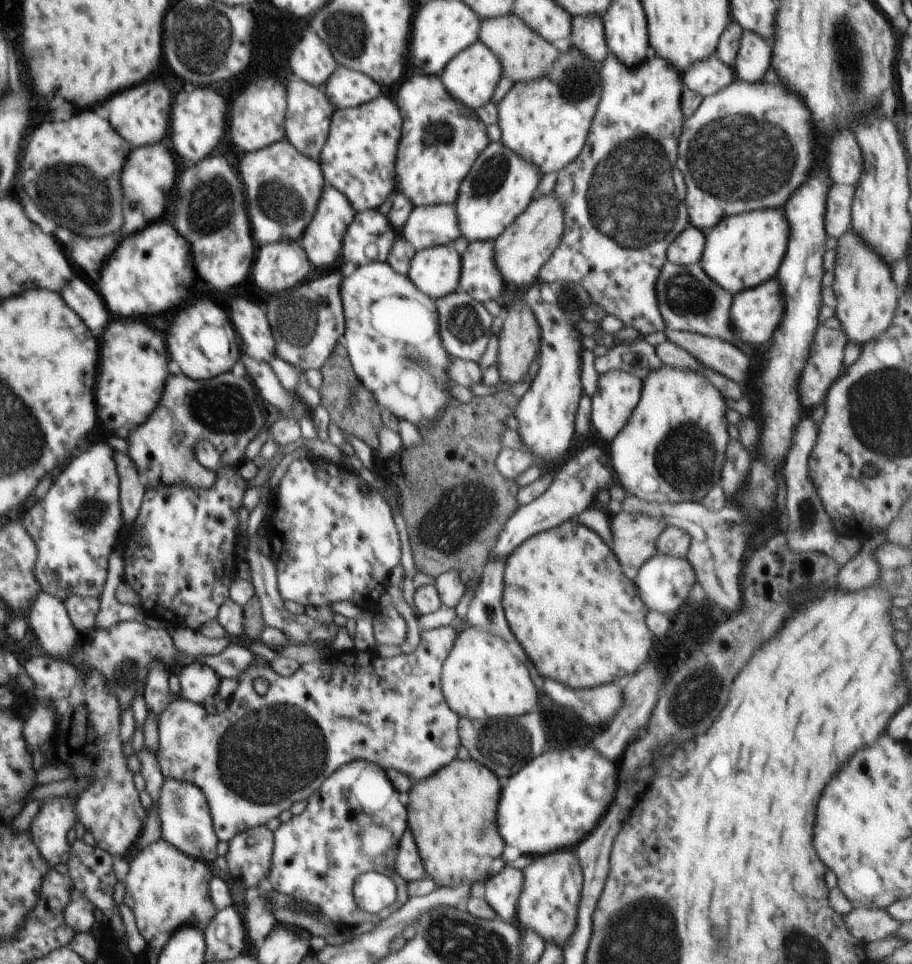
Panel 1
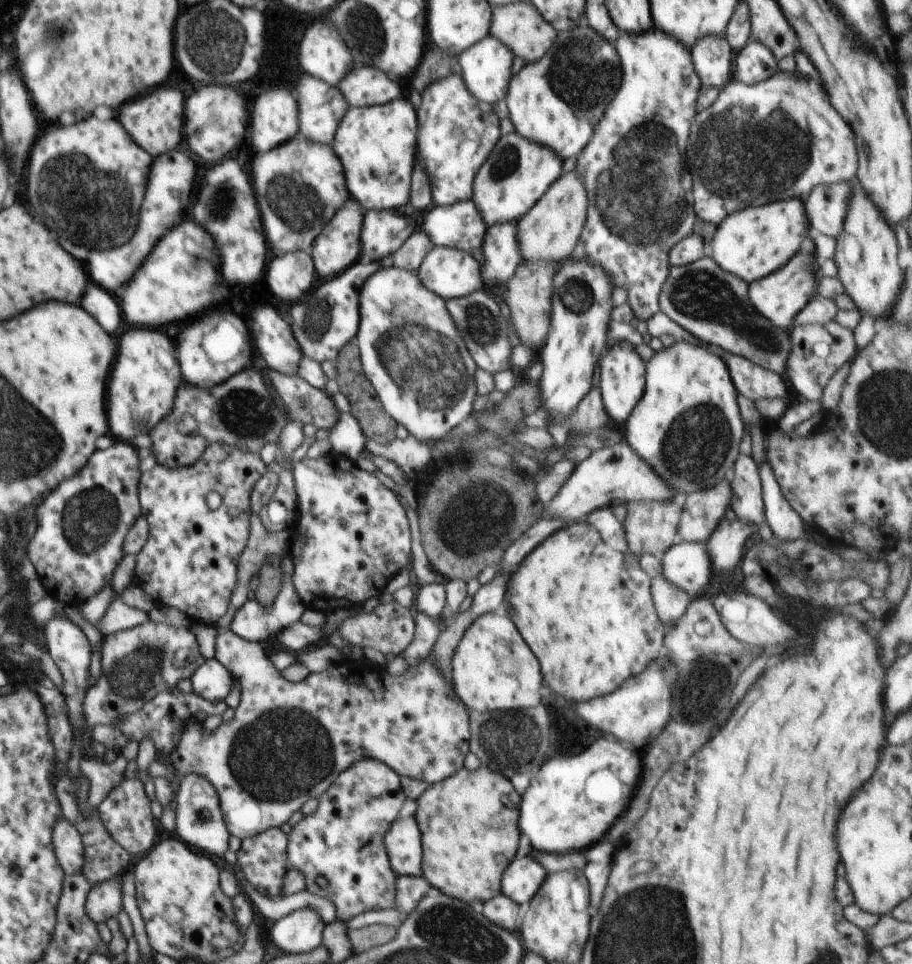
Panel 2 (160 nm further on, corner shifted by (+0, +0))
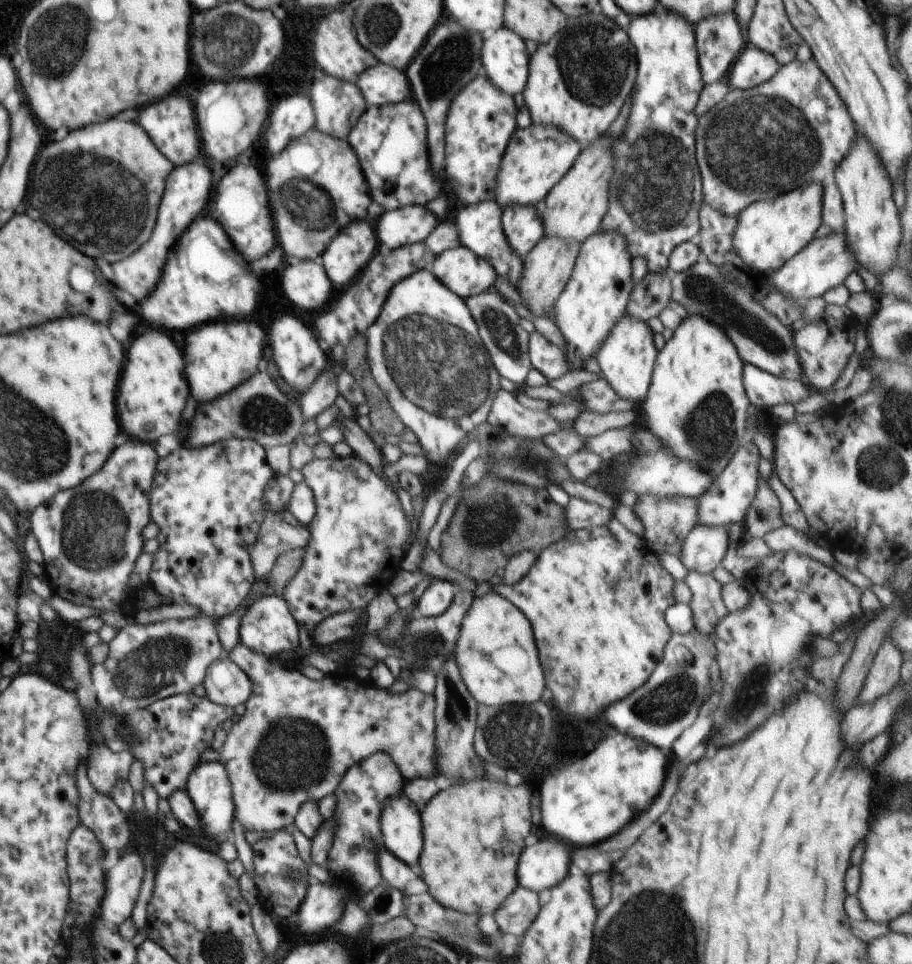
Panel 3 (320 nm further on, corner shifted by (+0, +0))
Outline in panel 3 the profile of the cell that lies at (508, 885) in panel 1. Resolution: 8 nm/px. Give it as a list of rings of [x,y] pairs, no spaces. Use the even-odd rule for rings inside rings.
[[[544,836],[522,852],[517,868],[519,886],[537,893],[546,891],[568,876],[570,864],[571,852],[566,842]]]

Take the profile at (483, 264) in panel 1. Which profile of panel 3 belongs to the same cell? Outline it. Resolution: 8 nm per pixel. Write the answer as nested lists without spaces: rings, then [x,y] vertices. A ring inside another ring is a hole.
[[[508,205],[503,208],[502,226],[511,247],[523,258],[545,236],[541,205]]]

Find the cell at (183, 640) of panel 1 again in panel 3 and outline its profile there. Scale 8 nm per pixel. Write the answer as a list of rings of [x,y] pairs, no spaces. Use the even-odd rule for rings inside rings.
[[[237,644],[227,655],[238,666],[244,669],[244,672],[253,682],[253,694],[245,702],[245,711],[240,720],[236,723],[230,723],[226,726],[227,737],[218,751],[222,755],[221,763],[225,764],[226,770],[230,772],[231,787],[233,790],[233,803],[235,804],[234,816],[238,818],[245,831],[253,830],[254,832],[269,832],[275,830],[292,829],[295,824],[295,816],[298,814],[303,803],[308,801],[319,801],[321,798],[335,792],[336,787],[340,784],[342,777],[346,771],[355,764],[361,763],[362,760],[372,756],[374,753],[384,751],[388,753],[394,762],[398,765],[399,771],[403,774],[405,781],[413,781],[414,779],[430,779],[438,776],[435,772],[437,769],[437,746],[435,740],[435,696],[426,694],[421,690],[409,688],[403,694],[391,694],[386,689],[381,689],[373,685],[369,680],[359,679],[352,674],[346,674],[341,677],[332,678],[325,676],[323,680],[317,681],[308,678],[297,670],[285,670],[280,666],[276,659],[268,658],[263,654],[251,651],[246,645]]]

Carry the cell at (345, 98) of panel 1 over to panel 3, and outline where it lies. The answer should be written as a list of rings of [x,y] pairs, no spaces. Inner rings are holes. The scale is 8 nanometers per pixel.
[[[378,63],[376,66],[367,68],[355,82],[361,88],[367,106],[382,106],[390,103],[399,103],[411,98],[412,92],[405,71],[396,67]]]

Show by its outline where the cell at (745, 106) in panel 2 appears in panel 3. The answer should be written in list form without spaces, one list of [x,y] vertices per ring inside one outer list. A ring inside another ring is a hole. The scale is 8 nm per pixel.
[[[814,60],[780,66],[770,80],[748,90],[731,88],[724,100],[698,118],[696,146],[698,166],[704,182],[704,201],[723,215],[739,215],[749,204],[774,198],[790,188],[825,183],[834,174],[838,162],[846,156],[854,140],[854,122],[840,100],[832,82],[824,76]],[[774,132],[776,132],[776,172],[774,172]]]

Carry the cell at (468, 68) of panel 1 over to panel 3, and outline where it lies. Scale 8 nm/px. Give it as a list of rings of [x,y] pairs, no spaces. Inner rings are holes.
[[[502,26],[497,31],[484,34],[482,52],[481,61],[487,72],[486,78],[506,94],[516,96],[523,92],[531,59],[525,38]]]

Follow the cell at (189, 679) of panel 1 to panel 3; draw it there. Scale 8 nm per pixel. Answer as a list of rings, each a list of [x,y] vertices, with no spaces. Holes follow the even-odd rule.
[[[224,656],[210,664],[203,685],[207,697],[216,704],[236,708],[253,694],[253,682],[230,657]]]

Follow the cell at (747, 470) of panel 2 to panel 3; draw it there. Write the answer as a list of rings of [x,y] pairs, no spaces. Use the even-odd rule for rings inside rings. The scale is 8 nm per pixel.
[[[759,479],[757,493],[744,518],[746,521],[746,537],[764,538],[766,534],[783,524],[781,504],[772,487],[763,479]]]

